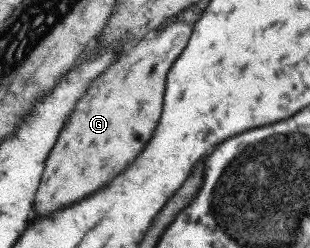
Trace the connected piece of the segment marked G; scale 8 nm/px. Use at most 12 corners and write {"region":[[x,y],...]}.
{"region":[[192,22],[123,48],[45,159],[37,217],[141,153]]}

